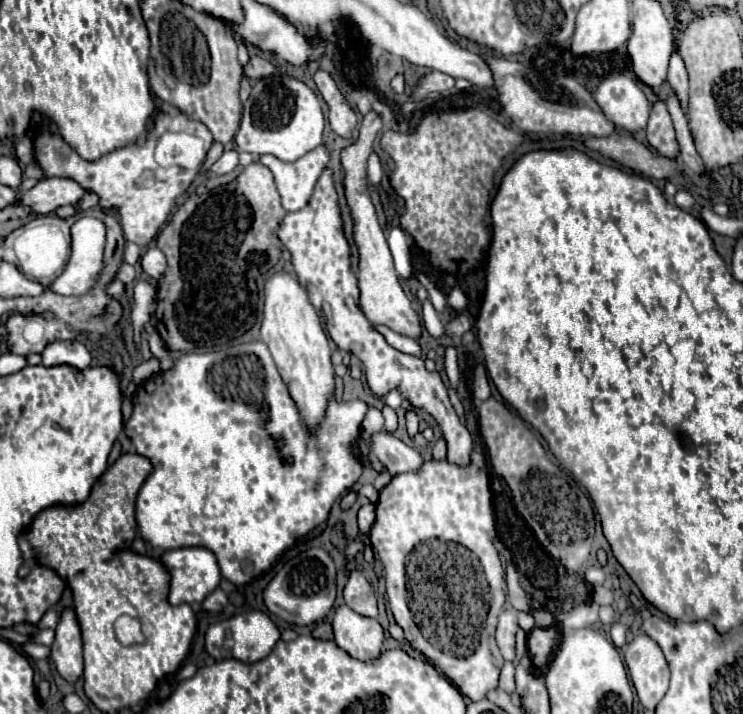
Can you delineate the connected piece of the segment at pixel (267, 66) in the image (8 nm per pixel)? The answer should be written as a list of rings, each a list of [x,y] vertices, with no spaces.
[[[251,57],[245,67],[245,75],[249,79],[261,79],[261,77],[269,77],[273,73],[275,73],[275,65],[263,57]]]

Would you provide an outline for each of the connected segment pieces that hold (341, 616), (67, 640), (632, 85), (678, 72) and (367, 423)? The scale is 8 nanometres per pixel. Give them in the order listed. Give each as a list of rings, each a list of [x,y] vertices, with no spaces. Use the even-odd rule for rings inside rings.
[[[347,605],[337,607],[333,617],[335,643],[353,659],[369,661],[379,657],[383,647],[383,627],[377,619],[363,617]]]
[[[73,607],[63,609],[55,641],[51,645],[51,657],[57,665],[57,671],[69,683],[75,683],[83,675],[83,649],[81,649],[81,629]]]
[[[611,75],[595,91],[603,115],[619,129],[635,133],[647,127],[649,101],[635,77]]]
[[[675,51],[673,57],[671,57],[671,63],[669,63],[669,77],[667,77],[667,81],[669,81],[671,91],[673,91],[675,97],[679,99],[681,109],[683,109],[683,113],[685,113],[685,117],[687,117],[687,89],[689,89],[689,85],[687,85],[687,71],[685,71],[683,59],[679,57],[677,51]]]
[[[369,407],[367,415],[365,415],[365,421],[363,421],[363,429],[361,429],[361,435],[367,435],[373,433],[373,431],[381,431],[383,429],[383,417],[381,417],[381,411],[375,409],[375,407]]]

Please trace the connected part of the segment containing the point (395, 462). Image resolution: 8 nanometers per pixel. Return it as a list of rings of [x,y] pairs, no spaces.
[[[383,431],[371,435],[371,439],[367,439],[367,447],[371,455],[377,457],[389,469],[391,475],[405,471],[419,471],[425,463],[425,457],[417,449],[405,445],[403,441]]]

